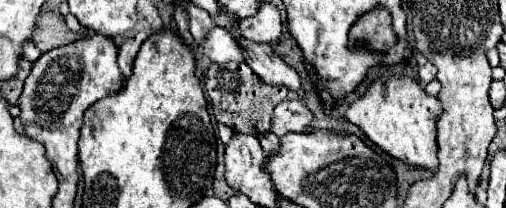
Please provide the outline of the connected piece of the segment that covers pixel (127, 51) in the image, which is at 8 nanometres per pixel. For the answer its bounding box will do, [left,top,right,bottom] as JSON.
[118,29,152,77]

